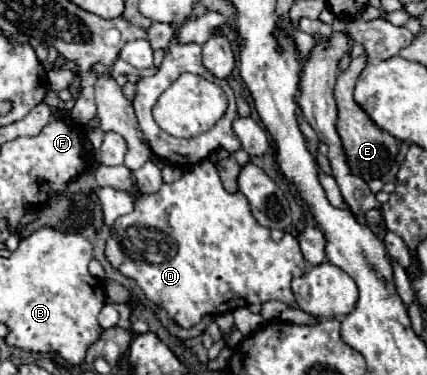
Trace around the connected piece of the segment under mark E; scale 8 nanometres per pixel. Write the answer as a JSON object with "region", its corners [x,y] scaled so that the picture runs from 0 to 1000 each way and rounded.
{"region":[[[841,149],[831,160],[822,160],[817,181],[808,192],[794,197],[789,208],[789,224],[785,224],[785,267],[789,267],[789,293],[794,293],[794,315],[789,315],[789,357],[799,368],[799,384],[803,384],[803,400],[808,400],[808,416],[813,416],[813,437],[822,448],[822,464],[850,475],[855,485],[874,480],[874,475],[892,475],[902,469],[916,443],[925,437],[925,421],[930,421],[930,395],[934,395],[934,379],[911,363],[906,352],[892,352],[869,320],[864,309],[855,304],[850,288],[841,288],[841,277],[827,267],[827,235],[831,235],[831,219],[836,219],[836,203],[845,197],[845,181],[855,181],[859,160],[855,149]]]}

